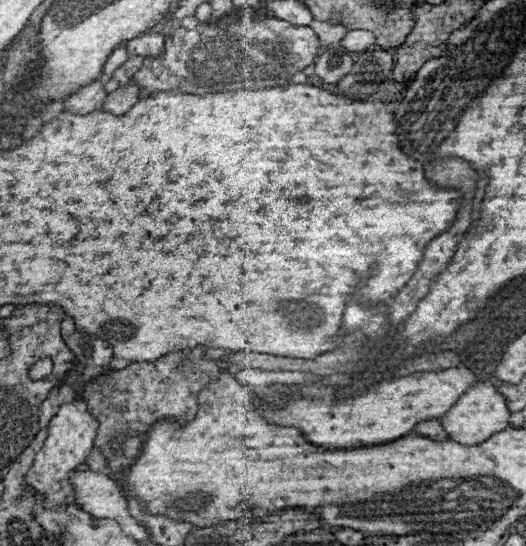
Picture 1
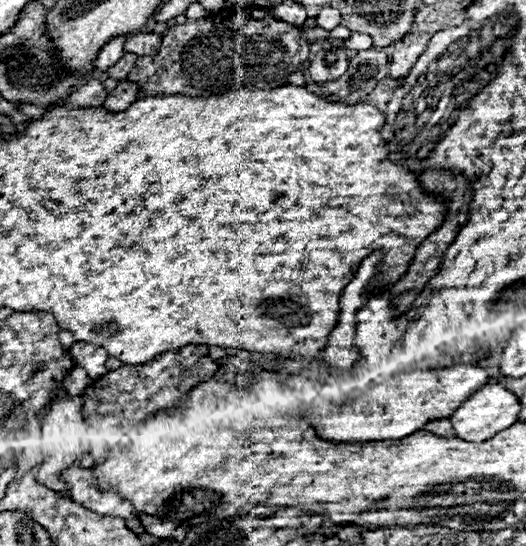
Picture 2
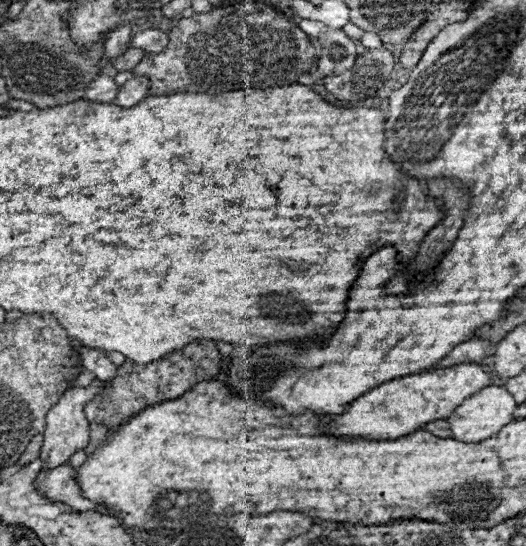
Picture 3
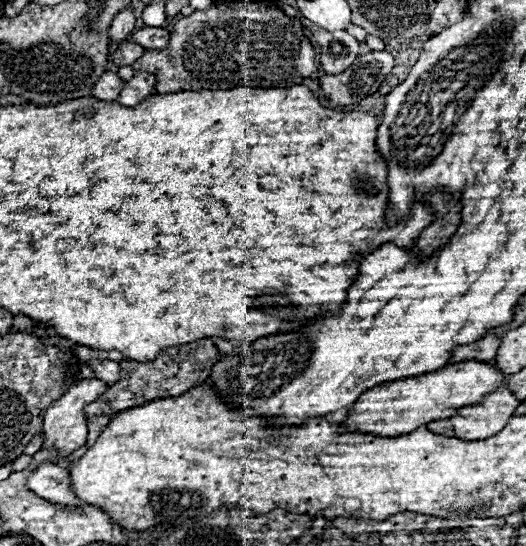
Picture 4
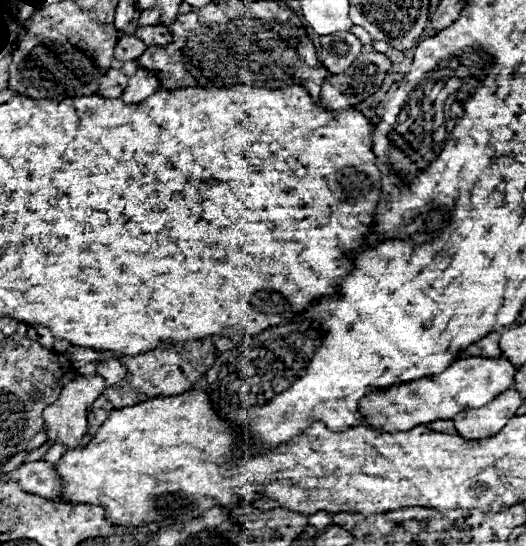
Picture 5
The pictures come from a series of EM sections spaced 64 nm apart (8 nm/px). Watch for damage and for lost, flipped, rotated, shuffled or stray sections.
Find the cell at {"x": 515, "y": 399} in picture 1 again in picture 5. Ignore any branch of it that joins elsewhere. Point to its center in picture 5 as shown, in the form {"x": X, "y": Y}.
{"x": 525, "y": 380}

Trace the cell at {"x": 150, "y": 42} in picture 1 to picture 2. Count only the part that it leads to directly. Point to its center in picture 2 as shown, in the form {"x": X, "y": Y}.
{"x": 144, "y": 45}

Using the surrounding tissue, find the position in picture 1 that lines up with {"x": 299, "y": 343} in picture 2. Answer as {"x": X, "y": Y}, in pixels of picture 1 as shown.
{"x": 305, "y": 341}

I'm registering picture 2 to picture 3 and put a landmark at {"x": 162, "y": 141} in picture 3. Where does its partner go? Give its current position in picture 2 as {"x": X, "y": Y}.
{"x": 156, "y": 143}

